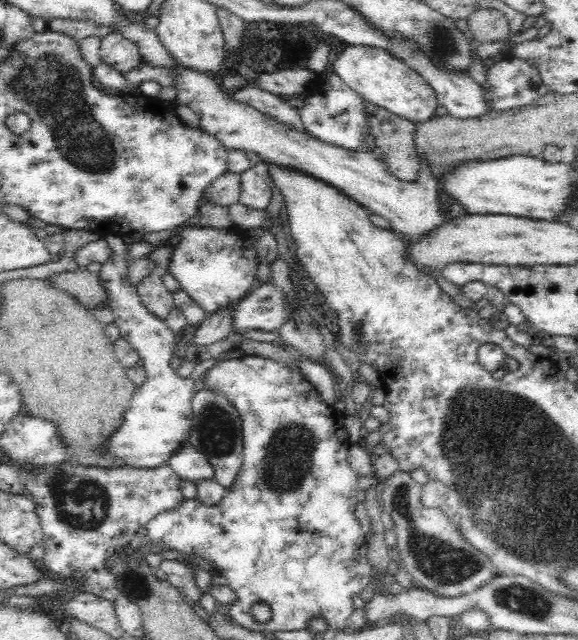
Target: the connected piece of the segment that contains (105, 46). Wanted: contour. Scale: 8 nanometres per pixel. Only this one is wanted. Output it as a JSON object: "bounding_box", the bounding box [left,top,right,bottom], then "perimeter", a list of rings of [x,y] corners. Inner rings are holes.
{"bounding_box":[100,32,142,74],"perimeter":[[[112,32],[100,38],[100,63],[125,74],[142,63],[139,46],[121,32]]]}

